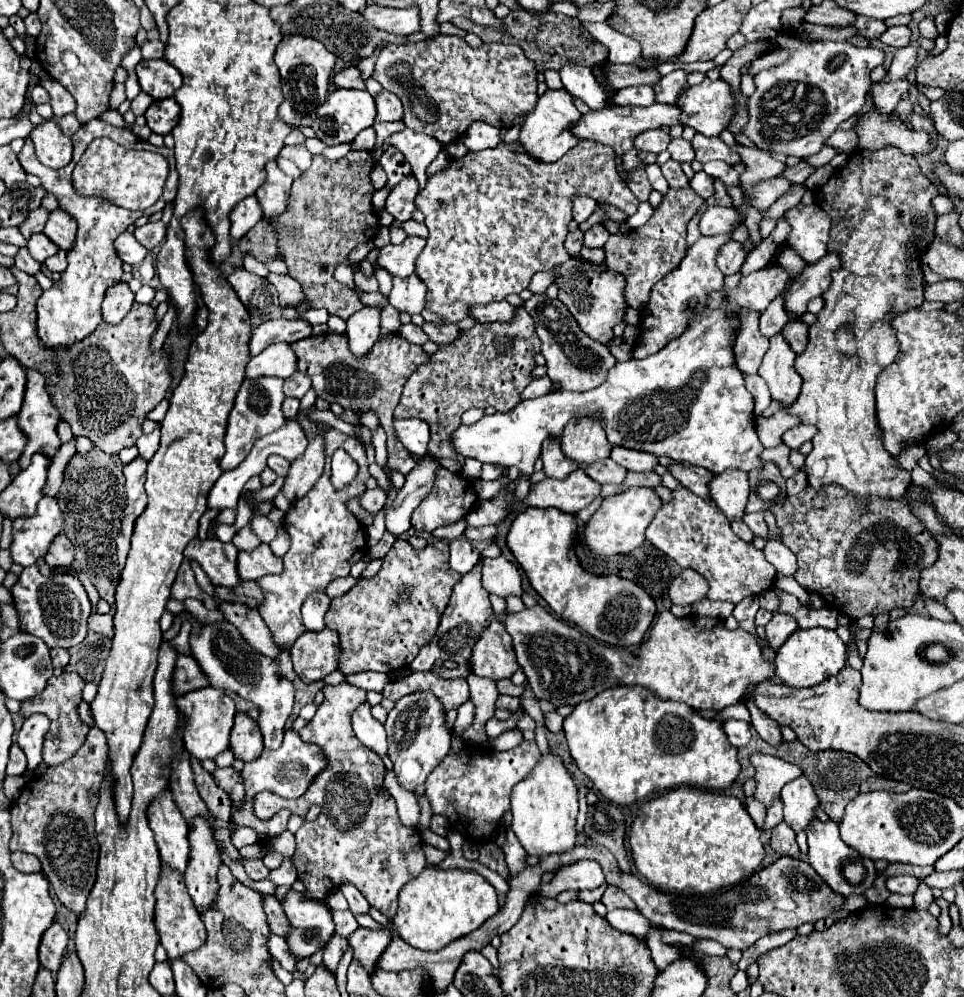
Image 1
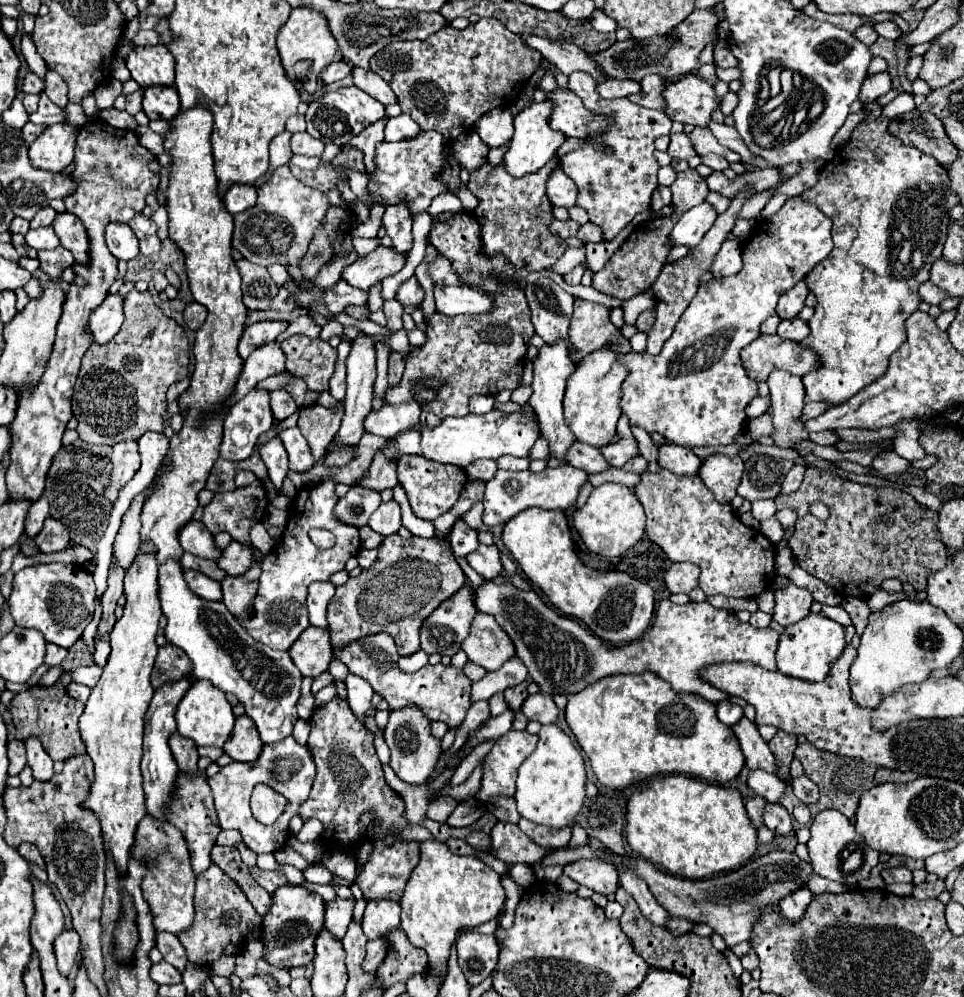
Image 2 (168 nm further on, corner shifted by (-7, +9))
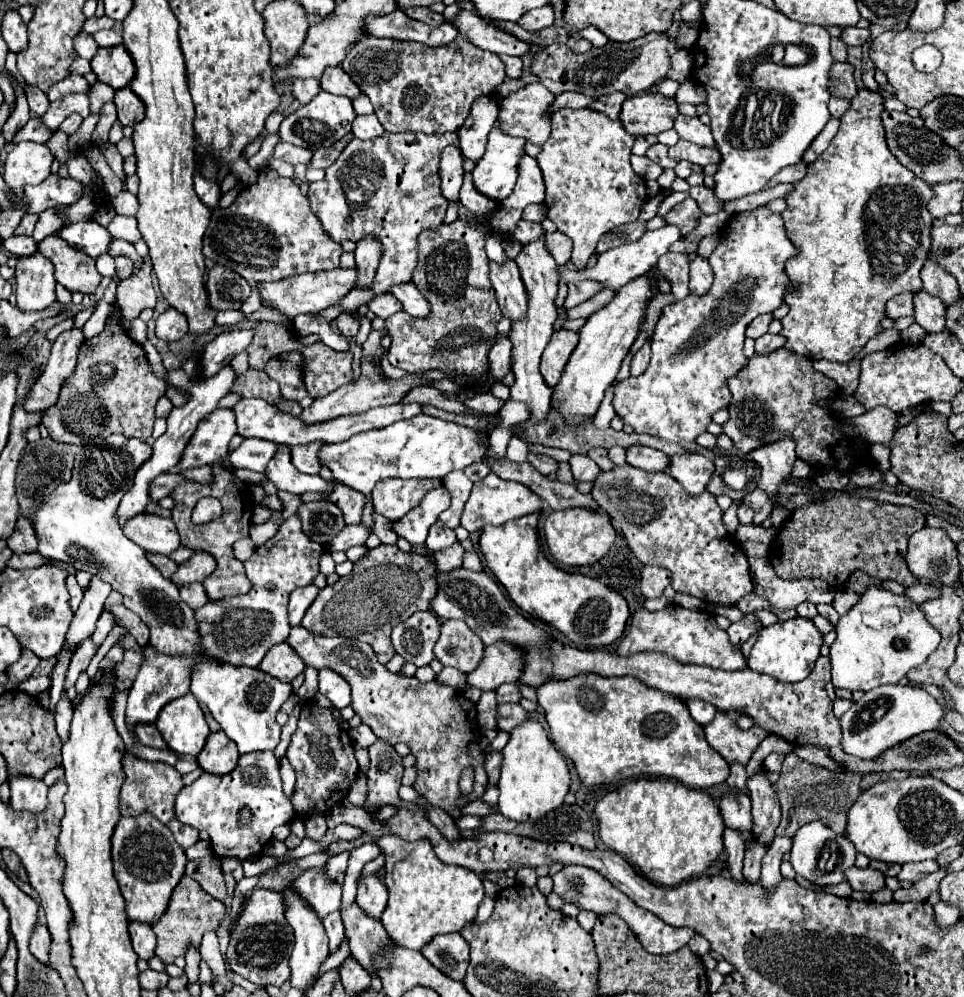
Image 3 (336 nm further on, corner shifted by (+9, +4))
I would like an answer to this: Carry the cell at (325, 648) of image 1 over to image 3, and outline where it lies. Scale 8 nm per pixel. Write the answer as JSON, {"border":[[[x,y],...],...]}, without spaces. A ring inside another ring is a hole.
{"border":[[[284,643],[284,645],[274,645],[272,649],[268,649],[268,653],[260,661],[258,669],[280,681],[290,683],[296,675],[300,675],[304,671],[304,663],[300,661],[300,657],[296,657],[296,653],[292,653],[292,647],[288,643]]]}

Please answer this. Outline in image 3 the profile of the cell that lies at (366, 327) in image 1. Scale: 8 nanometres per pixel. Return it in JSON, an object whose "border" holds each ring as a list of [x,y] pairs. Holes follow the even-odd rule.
{"border":[[[312,443],[312,445],[300,445],[300,447],[292,447],[292,465],[300,471],[300,473],[310,473],[316,475],[320,471],[320,463],[316,461],[316,449],[320,449],[320,445],[324,443]]]}

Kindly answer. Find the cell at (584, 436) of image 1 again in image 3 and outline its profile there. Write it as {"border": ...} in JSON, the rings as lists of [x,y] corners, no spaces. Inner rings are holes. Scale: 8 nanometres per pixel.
{"border":[[[644,273],[634,281],[630,281],[628,285],[620,287],[608,305],[604,305],[586,319],[584,327],[580,329],[580,341],[572,351],[564,367],[562,379],[552,395],[552,401],[558,403],[556,409],[564,413],[568,421],[580,423],[586,417],[596,415],[600,401],[604,397],[604,389],[616,379],[622,359],[628,355],[630,345],[638,337],[640,323],[644,319],[644,309],[656,293],[658,293],[656,281],[650,277],[650,273]]]}

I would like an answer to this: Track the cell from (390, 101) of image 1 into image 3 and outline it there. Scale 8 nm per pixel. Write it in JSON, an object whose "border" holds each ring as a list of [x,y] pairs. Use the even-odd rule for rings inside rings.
{"border":[[[340,67],[324,69],[324,75],[320,77],[320,87],[322,87],[322,91],[334,93],[334,95],[344,95],[344,97],[350,97],[350,99],[360,95],[354,81]]]}

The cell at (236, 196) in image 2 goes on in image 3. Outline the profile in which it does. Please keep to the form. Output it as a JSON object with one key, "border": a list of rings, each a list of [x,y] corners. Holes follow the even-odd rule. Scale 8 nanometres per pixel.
{"border":[[[196,171],[194,173],[194,189],[196,189],[198,197],[202,199],[202,203],[206,203],[210,209],[218,205],[218,201],[220,201],[220,189],[218,189],[218,183],[214,179],[204,179]]]}

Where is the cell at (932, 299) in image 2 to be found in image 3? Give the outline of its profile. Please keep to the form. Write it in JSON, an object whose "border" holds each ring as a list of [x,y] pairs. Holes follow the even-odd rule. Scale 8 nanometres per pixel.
{"border":[[[900,293],[896,297],[892,297],[884,309],[888,319],[898,319],[898,317],[906,317],[912,315],[912,293]]]}

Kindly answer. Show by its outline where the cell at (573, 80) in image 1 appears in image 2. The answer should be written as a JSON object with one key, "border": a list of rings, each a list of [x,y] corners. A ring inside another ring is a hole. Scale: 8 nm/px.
{"border":[[[572,72],[568,80],[568,88],[582,98],[588,110],[606,114],[614,118],[614,124],[608,132],[602,134],[604,144],[614,148],[614,156],[606,152],[594,150],[590,144],[562,156],[562,170],[576,182],[580,188],[580,208],[584,208],[590,216],[590,222],[598,224],[604,230],[604,240],[612,240],[624,226],[632,222],[632,218],[650,206],[650,196],[658,186],[658,162],[654,158],[654,140],[658,136],[670,134],[672,120],[662,110],[648,110],[628,100],[604,100],[598,94],[596,80],[588,76],[588,72]],[[618,148],[618,152],[616,152]],[[616,208],[620,214],[616,214]]]}

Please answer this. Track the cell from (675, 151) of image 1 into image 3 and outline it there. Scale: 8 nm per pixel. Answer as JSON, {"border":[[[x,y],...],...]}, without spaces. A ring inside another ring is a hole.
{"border":[[[662,143],[652,145],[652,147],[646,151],[646,157],[652,159],[654,163],[658,163],[658,165],[664,167],[664,169],[674,169],[674,167],[676,167],[676,161],[668,157],[668,147],[662,145]]]}

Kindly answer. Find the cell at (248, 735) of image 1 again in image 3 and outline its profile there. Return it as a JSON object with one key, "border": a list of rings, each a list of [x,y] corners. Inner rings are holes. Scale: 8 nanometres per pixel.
{"border":[[[222,731],[210,733],[204,749],[200,751],[200,755],[196,759],[198,759],[198,765],[202,771],[214,773],[214,775],[226,775],[238,763],[236,743],[230,741]]]}

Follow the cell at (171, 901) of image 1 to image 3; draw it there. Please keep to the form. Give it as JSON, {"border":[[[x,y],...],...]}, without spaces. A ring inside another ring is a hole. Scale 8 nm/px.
{"border":[[[144,811],[136,817],[118,819],[112,835],[112,861],[114,877],[120,885],[122,897],[126,899],[128,919],[152,923],[168,907],[172,889],[182,879],[188,859],[184,849],[176,843],[172,831]]]}

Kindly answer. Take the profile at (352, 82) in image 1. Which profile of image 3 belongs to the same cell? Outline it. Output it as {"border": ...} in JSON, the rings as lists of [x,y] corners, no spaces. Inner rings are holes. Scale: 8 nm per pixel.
{"border":[[[308,79],[308,81],[296,81],[296,83],[292,83],[292,95],[294,95],[294,99],[300,105],[310,103],[318,93],[320,93],[318,79]]]}

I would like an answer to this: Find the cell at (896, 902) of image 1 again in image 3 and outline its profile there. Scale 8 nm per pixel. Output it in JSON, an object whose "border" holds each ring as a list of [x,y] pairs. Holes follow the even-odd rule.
{"border":[[[938,869],[938,871],[930,873],[928,877],[916,881],[912,887],[908,887],[908,889],[898,889],[898,891],[894,893],[894,899],[896,899],[896,901],[926,901],[930,893],[938,891],[938,885],[940,885],[940,881],[942,881],[942,877],[944,877],[946,873],[948,873],[946,869]]]}

